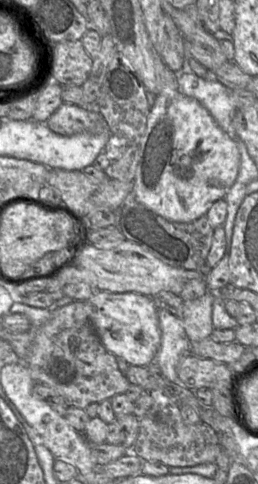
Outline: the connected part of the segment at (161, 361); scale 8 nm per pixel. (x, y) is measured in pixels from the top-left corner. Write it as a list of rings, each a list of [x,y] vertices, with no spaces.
[[[165,309],[158,310],[160,321],[160,346],[155,356],[155,362],[162,370],[162,376],[173,383],[180,383],[177,366],[186,353],[190,353],[190,341],[185,334],[182,320]]]

